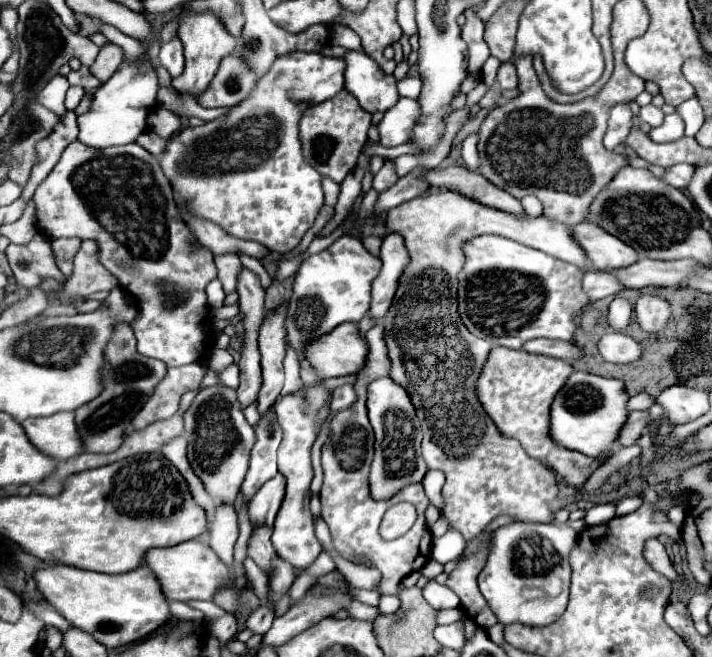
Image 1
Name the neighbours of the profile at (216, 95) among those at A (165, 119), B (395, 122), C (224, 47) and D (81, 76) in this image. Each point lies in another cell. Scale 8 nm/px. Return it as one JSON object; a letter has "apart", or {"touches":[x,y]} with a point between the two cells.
{"A":"apart","B":"apart","C":{"touches":[214,76]},"D":"apart"}

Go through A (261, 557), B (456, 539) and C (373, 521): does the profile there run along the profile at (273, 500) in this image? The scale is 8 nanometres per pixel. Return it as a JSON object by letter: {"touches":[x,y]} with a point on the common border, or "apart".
{"A":{"touches":[262,526]},"B":"apart","C":"apart"}

